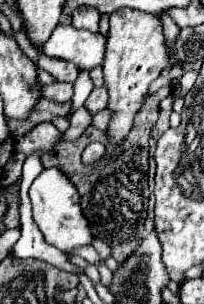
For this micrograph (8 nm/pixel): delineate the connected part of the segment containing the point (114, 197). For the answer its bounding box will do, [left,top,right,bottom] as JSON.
[41,86,171,263]

